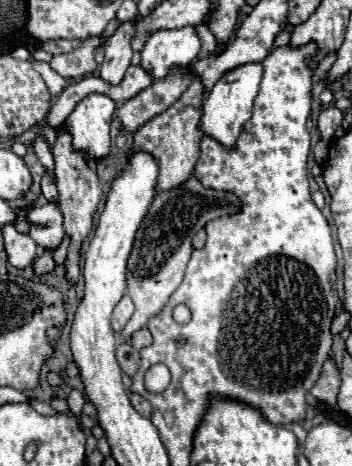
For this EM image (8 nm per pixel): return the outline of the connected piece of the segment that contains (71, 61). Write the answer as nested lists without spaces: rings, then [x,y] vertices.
[[[97,36],[87,38],[81,48],[67,52],[67,54],[53,56],[51,68],[57,70],[67,80],[79,80],[79,78],[95,72],[95,68],[97,68],[95,48],[99,48],[99,46],[101,46],[101,38],[97,38]]]

